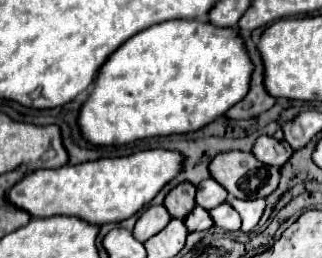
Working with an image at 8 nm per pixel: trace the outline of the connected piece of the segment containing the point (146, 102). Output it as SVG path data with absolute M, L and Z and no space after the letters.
M172 19L152 25L126 41L100 69L92 95L80 109L80 129L92 145L124 145L144 137L198 131L226 115L250 89L254 63L236 27L216 27L210 21Z

